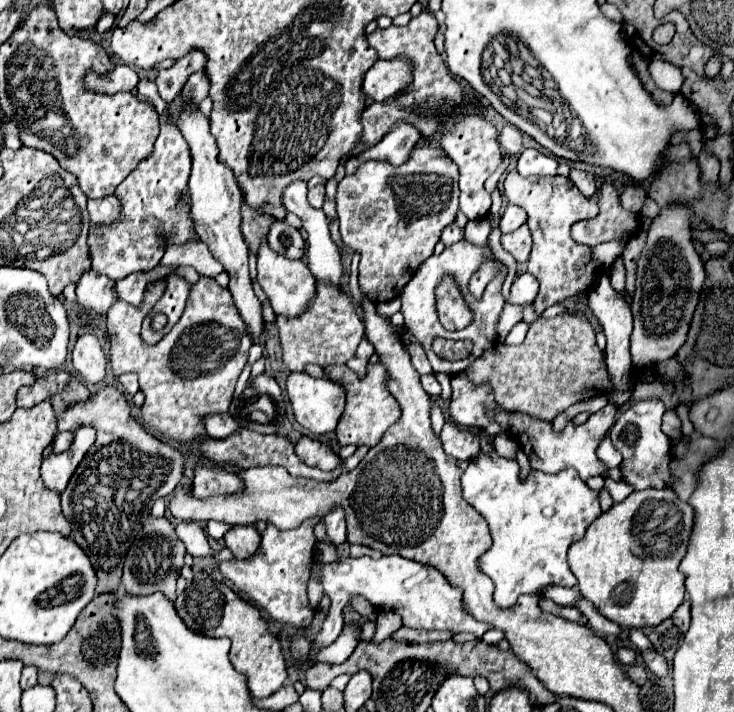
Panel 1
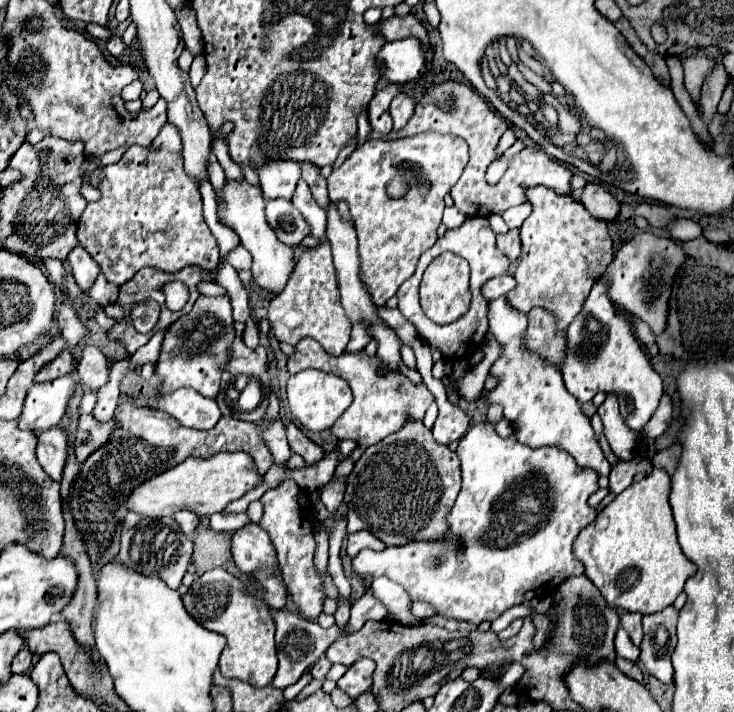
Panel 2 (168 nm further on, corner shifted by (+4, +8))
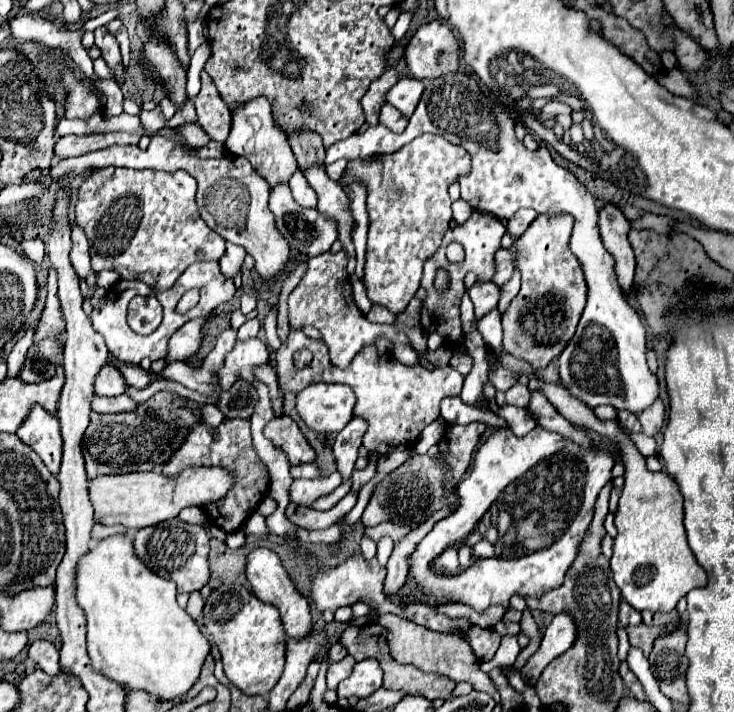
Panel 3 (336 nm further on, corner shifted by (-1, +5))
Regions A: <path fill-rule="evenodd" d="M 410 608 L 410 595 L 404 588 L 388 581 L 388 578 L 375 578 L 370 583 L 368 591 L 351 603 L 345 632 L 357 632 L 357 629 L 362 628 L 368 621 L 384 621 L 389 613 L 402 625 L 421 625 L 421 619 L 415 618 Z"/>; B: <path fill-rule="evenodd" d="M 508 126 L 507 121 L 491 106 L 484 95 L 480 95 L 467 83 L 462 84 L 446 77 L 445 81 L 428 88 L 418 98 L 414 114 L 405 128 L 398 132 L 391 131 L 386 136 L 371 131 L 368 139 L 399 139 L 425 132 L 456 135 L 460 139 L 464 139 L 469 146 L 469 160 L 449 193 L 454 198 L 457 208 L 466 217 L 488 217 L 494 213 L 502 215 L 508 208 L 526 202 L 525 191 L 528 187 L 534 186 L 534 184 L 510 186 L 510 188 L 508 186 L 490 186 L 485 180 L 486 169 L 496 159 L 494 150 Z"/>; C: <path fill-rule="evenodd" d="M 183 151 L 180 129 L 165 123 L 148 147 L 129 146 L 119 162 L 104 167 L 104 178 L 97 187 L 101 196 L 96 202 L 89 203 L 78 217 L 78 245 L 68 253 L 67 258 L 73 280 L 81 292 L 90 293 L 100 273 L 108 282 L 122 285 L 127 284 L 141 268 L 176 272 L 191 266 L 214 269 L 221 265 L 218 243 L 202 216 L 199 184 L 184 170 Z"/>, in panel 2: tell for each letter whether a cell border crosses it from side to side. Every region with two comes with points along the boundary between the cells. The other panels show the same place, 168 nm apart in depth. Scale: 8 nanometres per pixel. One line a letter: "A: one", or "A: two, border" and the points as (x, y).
A: two, border (368, 590), (372, 592), (389, 612)
B: one
C: two, border (78, 245), (95, 261), (101, 272)

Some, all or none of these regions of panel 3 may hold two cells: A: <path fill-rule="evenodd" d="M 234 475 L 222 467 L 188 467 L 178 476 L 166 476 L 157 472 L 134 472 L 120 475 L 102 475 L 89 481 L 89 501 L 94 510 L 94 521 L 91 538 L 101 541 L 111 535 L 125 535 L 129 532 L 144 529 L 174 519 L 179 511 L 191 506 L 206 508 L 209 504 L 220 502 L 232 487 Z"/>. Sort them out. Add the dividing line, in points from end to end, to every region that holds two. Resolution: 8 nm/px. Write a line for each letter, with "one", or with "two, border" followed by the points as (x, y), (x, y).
A: two, border (96, 523), (99, 522), (103, 525), (121, 524), (129, 531)

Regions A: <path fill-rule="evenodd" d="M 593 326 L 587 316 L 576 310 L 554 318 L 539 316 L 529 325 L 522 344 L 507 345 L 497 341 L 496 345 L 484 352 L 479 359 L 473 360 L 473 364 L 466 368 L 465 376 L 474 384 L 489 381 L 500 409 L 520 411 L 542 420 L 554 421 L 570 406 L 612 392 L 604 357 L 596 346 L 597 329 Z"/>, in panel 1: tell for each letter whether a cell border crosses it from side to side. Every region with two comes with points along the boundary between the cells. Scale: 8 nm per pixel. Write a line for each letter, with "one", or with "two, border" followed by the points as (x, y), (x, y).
A: one

